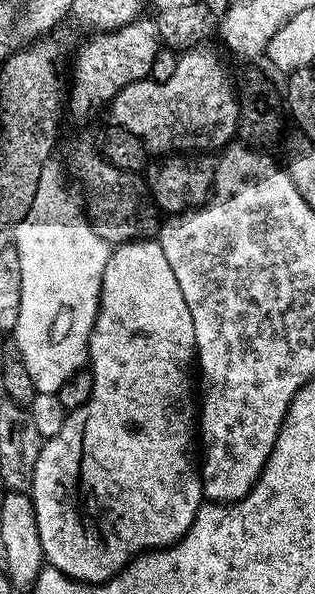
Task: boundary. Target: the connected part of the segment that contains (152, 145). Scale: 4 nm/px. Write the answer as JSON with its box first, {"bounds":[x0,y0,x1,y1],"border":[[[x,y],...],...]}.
{"bounds":[109,45,239,157],"border":[[[207,45],[184,50],[176,58],[173,77],[154,85],[150,78],[125,85],[111,100],[109,110],[115,125],[135,134],[148,152],[157,157],[187,153],[183,151],[218,152],[236,138],[239,130],[236,88],[227,80],[226,69]]]}

